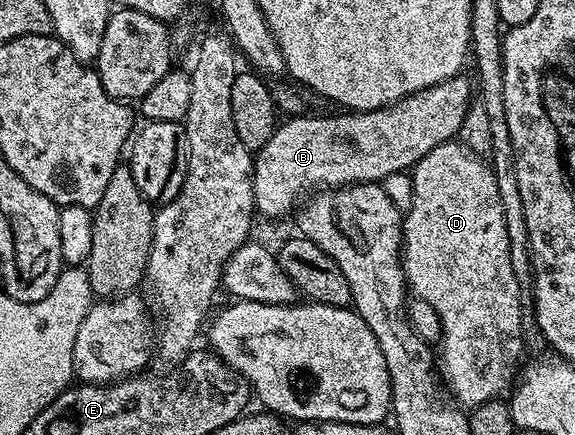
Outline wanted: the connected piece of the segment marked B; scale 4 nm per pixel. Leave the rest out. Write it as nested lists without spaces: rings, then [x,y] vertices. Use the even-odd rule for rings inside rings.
[[[458,76],[408,94],[403,100],[378,110],[337,112],[341,114],[333,114],[330,118],[286,117],[278,125],[271,140],[267,140],[267,144],[256,151],[253,159],[256,213],[260,217],[262,214],[265,218],[281,218],[289,209],[292,211],[298,205],[302,196],[310,192],[355,186],[359,182],[380,183],[387,176],[408,171],[419,160],[423,160],[423,156],[427,156],[431,148],[439,148],[439,144],[454,141],[460,135],[463,116],[469,114],[470,101],[469,82],[465,76]]]

